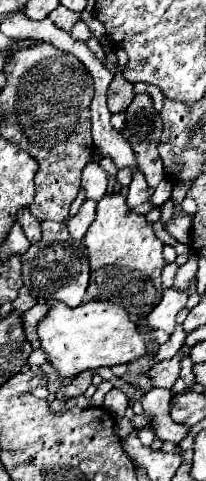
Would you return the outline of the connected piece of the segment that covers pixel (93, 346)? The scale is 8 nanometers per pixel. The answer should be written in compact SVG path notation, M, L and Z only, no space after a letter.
M92 300L76 308L54 302L46 320L38 324L42 350L60 378L72 378L82 370L96 370L100 366L114 366L138 360L146 354L142 334L136 330L128 312L120 304Z

